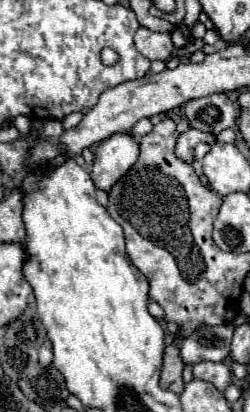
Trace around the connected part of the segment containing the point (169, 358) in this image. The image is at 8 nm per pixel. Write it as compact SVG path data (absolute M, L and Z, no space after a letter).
M171 344L165 348L165 354L163 354L163 368L161 368L159 384L165 390L181 394L183 392L181 372L183 372L183 360L179 358L179 348L177 348L177 344Z

